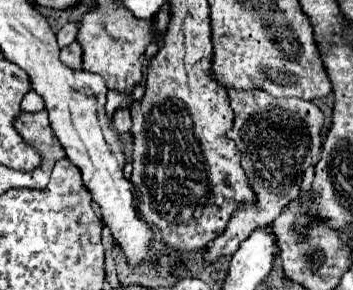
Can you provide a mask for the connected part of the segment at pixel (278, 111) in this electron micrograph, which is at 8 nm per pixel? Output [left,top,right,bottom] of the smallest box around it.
[206,89,322,261]

